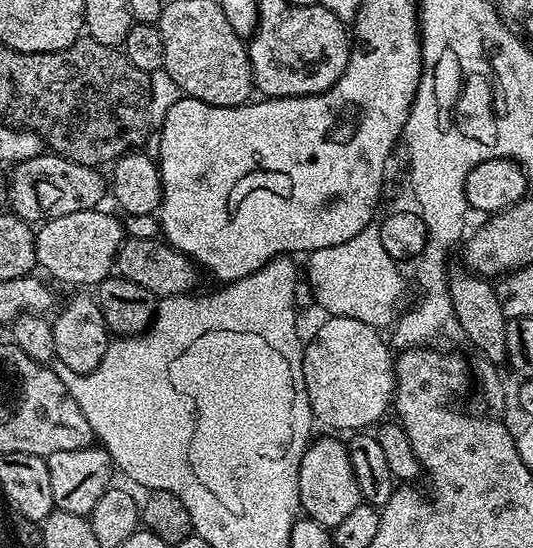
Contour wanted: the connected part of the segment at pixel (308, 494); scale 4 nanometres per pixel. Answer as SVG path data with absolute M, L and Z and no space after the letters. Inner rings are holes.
M329 436L333 438L317 438L314 437L308 448L303 452L303 460L299 464L299 500L301 501L301 510L303 511L304 517L310 518L311 520L315 520L320 526L324 526L326 528L332 528L334 526L338 526L345 517L349 515L349 513L356 508L356 506L362 505L361 493L359 492L359 484L355 480L355 472L351 468L351 456L349 455L349 447L346 445L344 441L340 442L340 437L337 436Z

